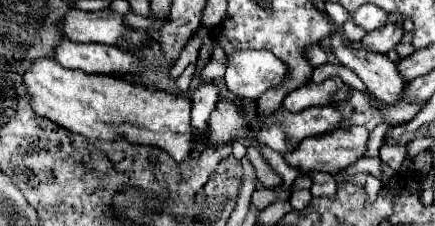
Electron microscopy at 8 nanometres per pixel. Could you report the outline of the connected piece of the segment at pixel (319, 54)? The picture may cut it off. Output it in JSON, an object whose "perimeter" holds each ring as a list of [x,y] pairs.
{"perimeter":[[[314,44],[309,46],[306,51],[306,58],[312,67],[318,67],[319,65],[327,62],[327,55],[320,45]]]}

